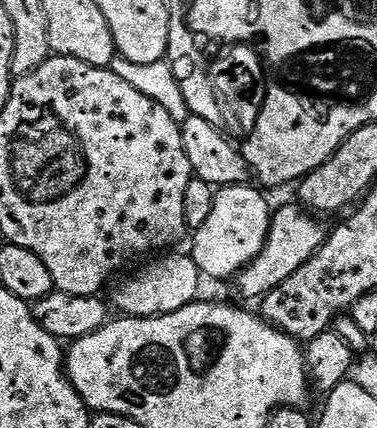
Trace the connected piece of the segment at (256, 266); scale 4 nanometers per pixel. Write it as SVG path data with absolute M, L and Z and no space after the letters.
M295 202L284 208L276 207L261 254L257 254L257 258L253 258L249 266L240 269L233 277L236 294L243 300L258 301L267 296L269 290L281 286L281 282L285 282L289 274L297 274L297 270L301 270L301 266L305 266L305 262L309 262L309 258L313 258L313 254L317 254L317 250L321 250L321 246L327 241L328 225L323 225L319 220L322 219L316 218L310 211L301 210L300 205Z

